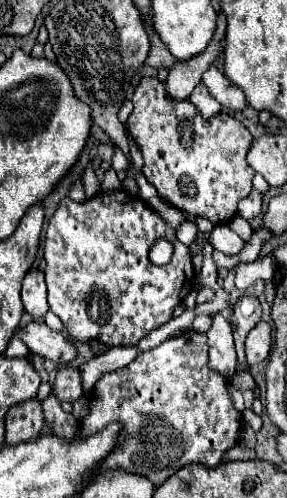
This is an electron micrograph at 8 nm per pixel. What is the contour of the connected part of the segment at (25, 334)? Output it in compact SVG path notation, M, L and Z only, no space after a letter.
M33 321L27 327L19 329L17 337L29 347L31 355L55 361L57 365L67 365L75 359L73 343L63 333L51 331L45 323Z

